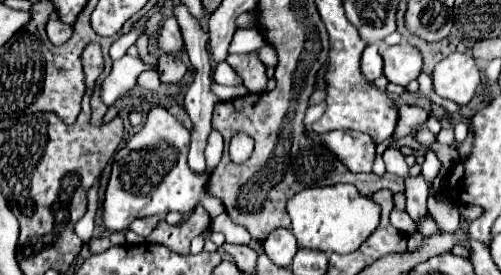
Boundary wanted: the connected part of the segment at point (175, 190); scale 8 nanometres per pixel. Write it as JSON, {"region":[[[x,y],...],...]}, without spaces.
{"region":[[[150,107],[142,129],[114,155],[112,175],[110,175],[106,195],[104,195],[104,217],[102,217],[104,225],[110,231],[126,231],[134,219],[146,217],[146,215],[166,215],[168,211],[188,213],[188,211],[192,211],[192,207],[196,207],[196,203],[204,205],[210,219],[224,213],[224,206],[219,199],[204,197],[204,185],[208,181],[208,175],[194,175],[190,171],[190,167],[186,163],[188,145],[190,145],[190,131],[164,107]]]}

